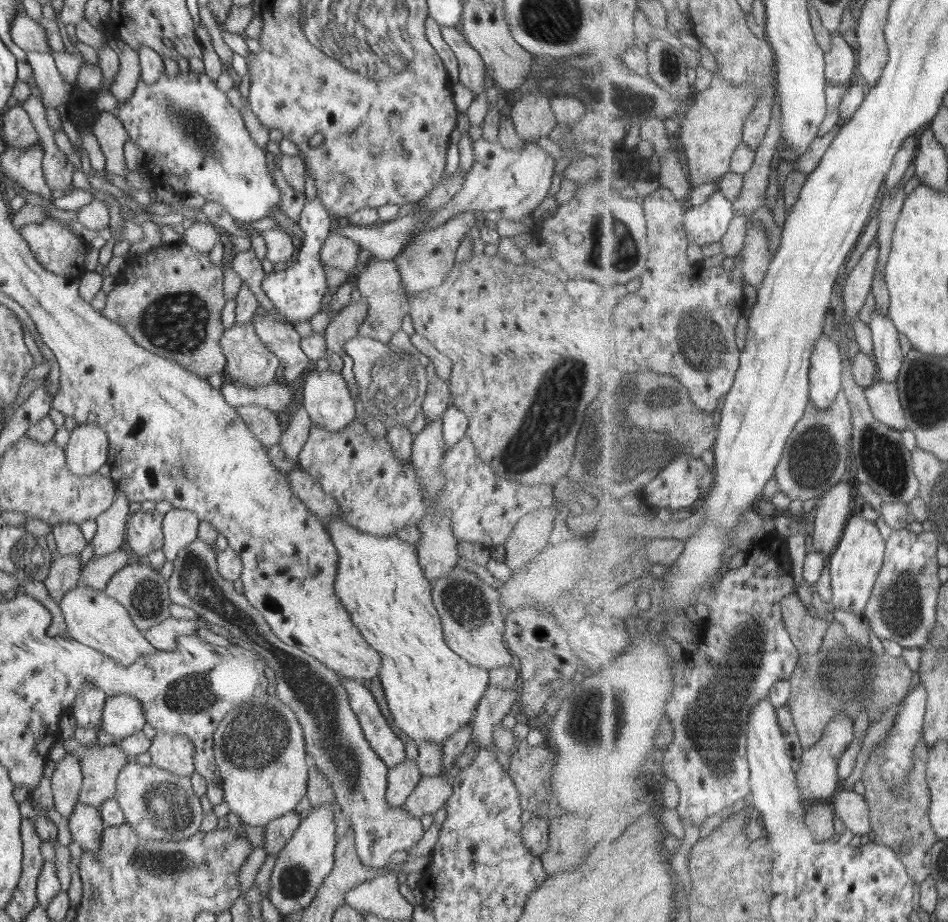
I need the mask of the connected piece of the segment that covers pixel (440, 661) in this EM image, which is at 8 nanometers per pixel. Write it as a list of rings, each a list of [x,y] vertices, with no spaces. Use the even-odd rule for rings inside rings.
[[[335,518],[325,528],[340,556],[333,585],[335,596],[350,614],[351,622],[360,630],[364,640],[382,658],[380,684],[396,726],[418,745],[422,742],[443,745],[460,727],[472,724],[480,697],[489,684],[489,671],[468,663],[446,646],[440,614],[432,603],[432,587],[418,562],[415,545],[394,535],[374,536],[361,532],[341,518]]]

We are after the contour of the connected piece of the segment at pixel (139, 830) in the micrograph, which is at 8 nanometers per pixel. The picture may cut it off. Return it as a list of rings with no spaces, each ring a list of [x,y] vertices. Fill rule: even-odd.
[[[131,761],[126,765],[118,775],[116,792],[113,798],[117,800],[119,807],[123,809],[126,824],[131,825],[131,828],[136,831],[136,835],[157,841],[179,841],[192,837],[199,831],[204,815],[199,796],[195,794],[192,788],[191,778],[165,771],[154,764],[142,766]]]

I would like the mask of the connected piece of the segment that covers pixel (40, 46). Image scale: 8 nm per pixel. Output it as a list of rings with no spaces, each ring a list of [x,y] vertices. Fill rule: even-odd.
[[[17,14],[11,21],[11,40],[26,53],[49,52],[44,28],[25,14]]]

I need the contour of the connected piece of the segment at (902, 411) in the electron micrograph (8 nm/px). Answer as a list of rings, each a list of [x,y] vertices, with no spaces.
[[[880,380],[874,386],[867,387],[866,392],[873,411],[880,420],[901,431],[910,429],[899,380],[896,382]]]

